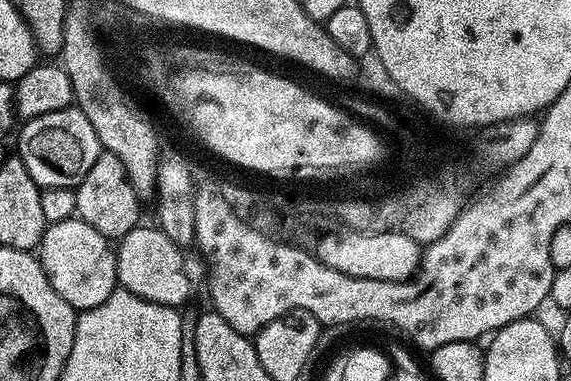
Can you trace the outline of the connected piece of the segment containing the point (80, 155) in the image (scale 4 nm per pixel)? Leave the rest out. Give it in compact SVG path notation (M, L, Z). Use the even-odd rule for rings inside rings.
M70 106L57 110L56 113L41 114L26 121L18 129L19 148L17 154L25 162L25 170L38 184L40 189L69 188L74 189L89 174L89 166L97 162L100 154L99 139L89 126L89 118L78 107Z

